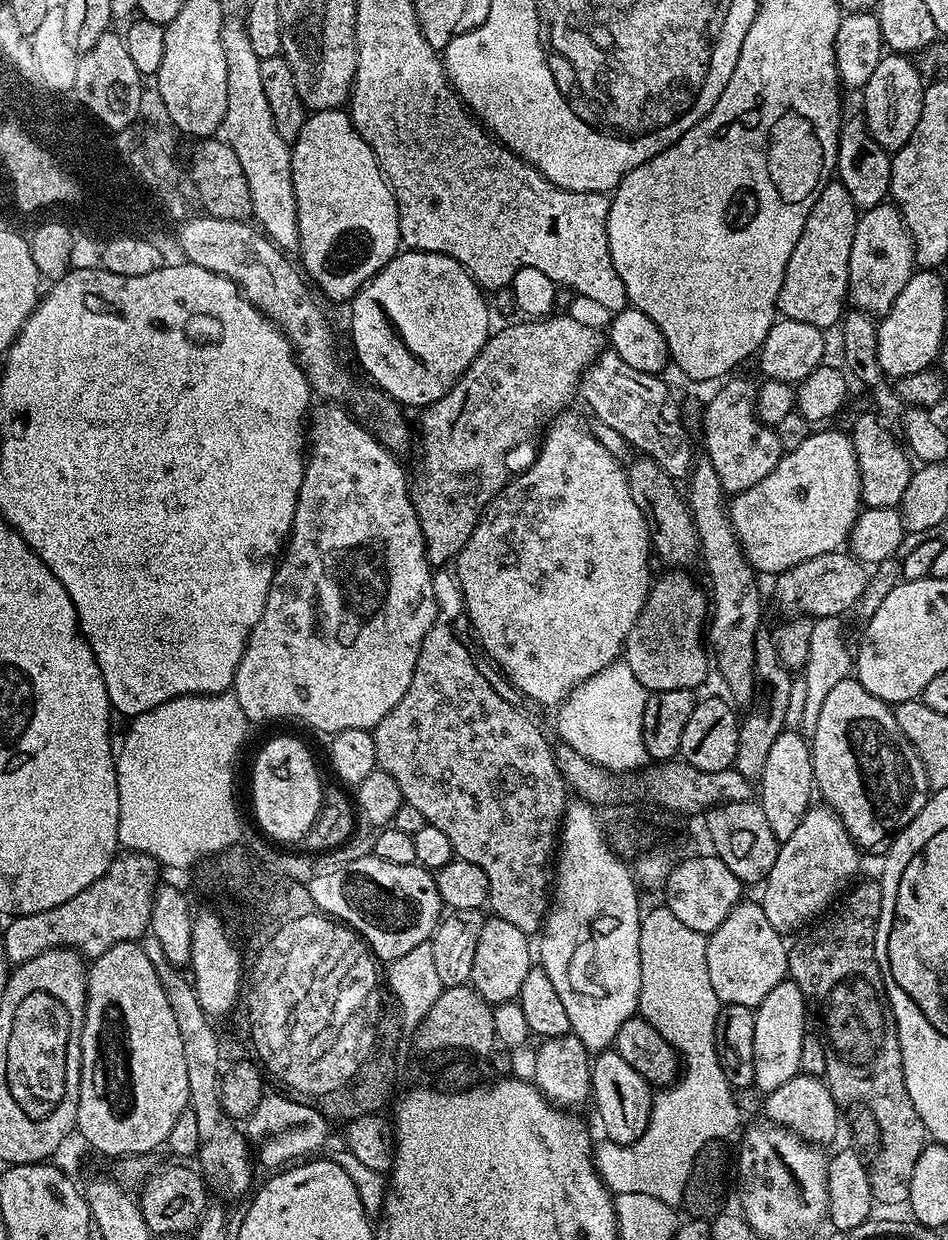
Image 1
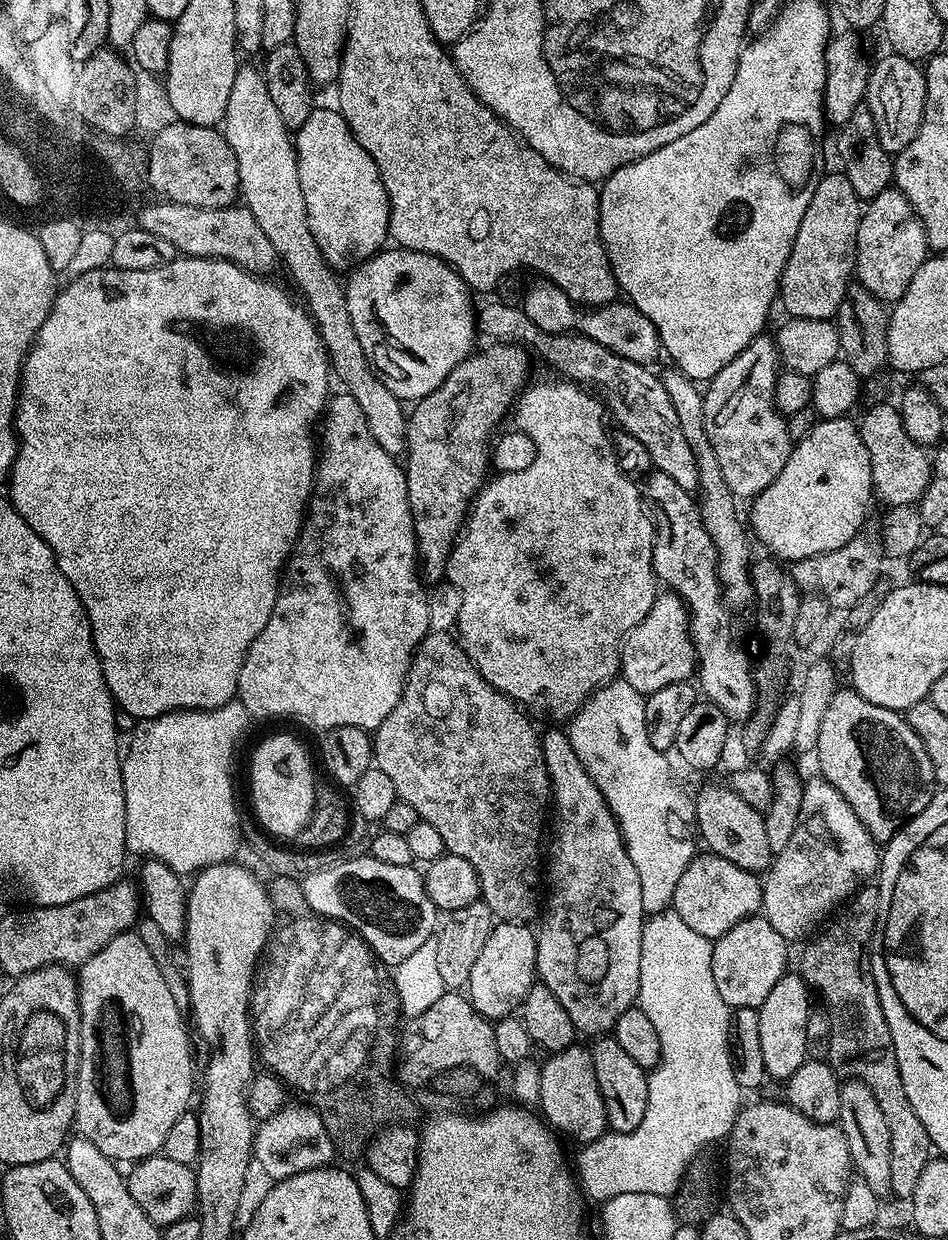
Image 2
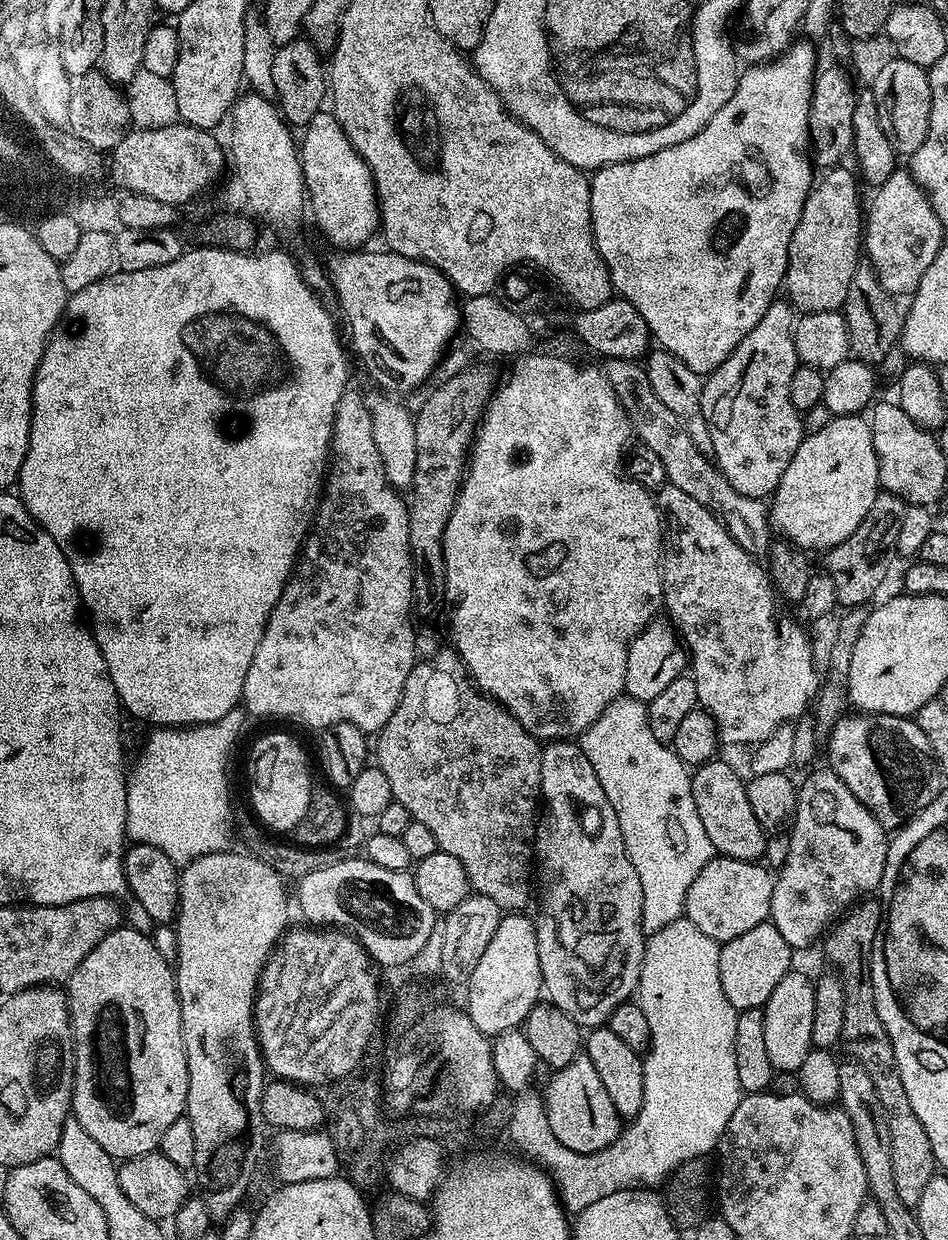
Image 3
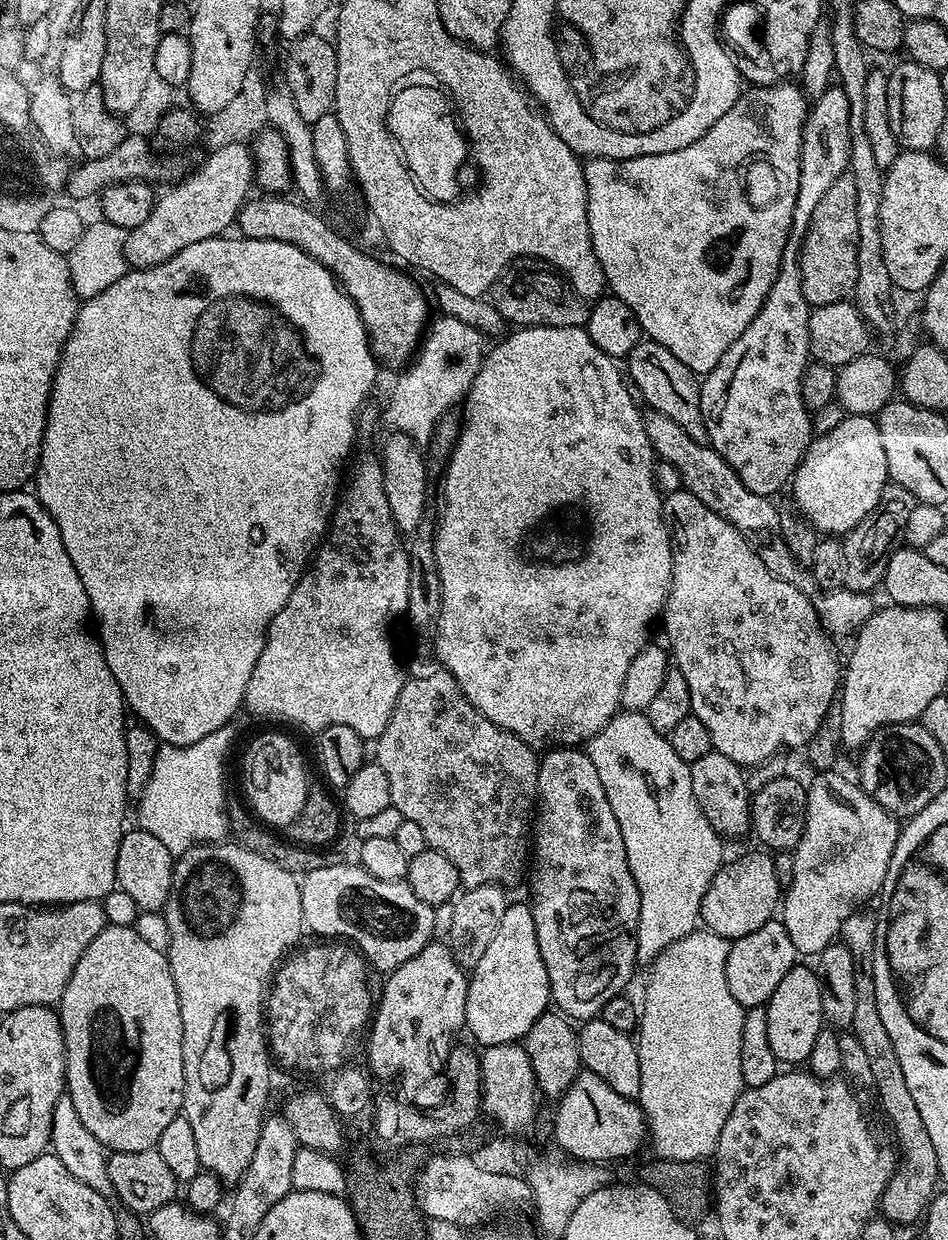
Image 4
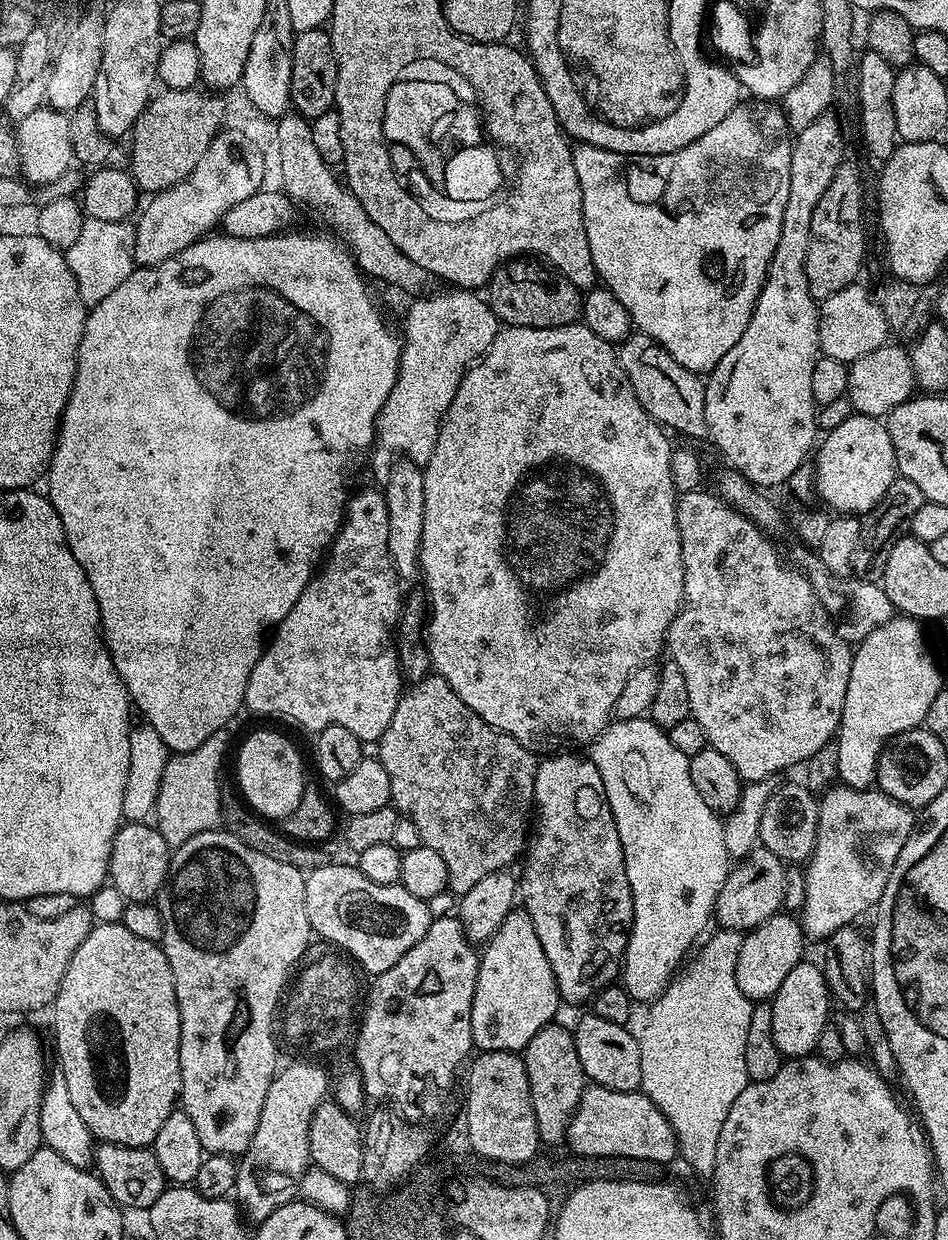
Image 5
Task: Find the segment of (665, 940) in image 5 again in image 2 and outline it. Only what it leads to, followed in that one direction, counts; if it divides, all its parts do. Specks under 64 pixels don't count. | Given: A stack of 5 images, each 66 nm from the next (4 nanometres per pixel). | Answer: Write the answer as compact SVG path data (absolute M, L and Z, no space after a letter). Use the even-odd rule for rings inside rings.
M617 678L589 696L588 701L572 717L566 731L570 738L570 746L574 746L574 754L578 754L582 766L588 771L594 783L599 786L600 793L604 796L604 800L608 803L608 809L611 810L612 816L616 820L616 825L620 827L620 834L624 838L624 849L630 854L630 862L634 862L634 870L638 870L638 882L642 882L642 906L645 913L651 914L665 911L671 905L674 890L678 887L678 880L682 878L682 874L685 873L686 868L690 866L690 862L698 854L698 829L696 826L696 805L693 797L691 795L687 796L684 793L683 786L676 781L676 776L672 773L671 766L668 765L669 757L665 753L654 750L654 746L650 746L650 734L646 734L645 699L645 693L634 690L634 686L630 686L630 682Z

